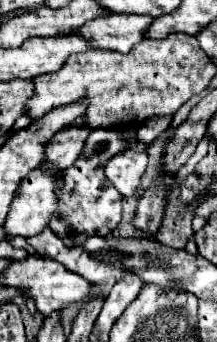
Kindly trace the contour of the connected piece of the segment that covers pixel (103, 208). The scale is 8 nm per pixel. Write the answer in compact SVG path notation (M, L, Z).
M97 127L91 131L87 145L85 145L83 153L79 155L79 159L61 173L63 185L61 185L61 189L57 189L59 209L51 215L49 229L67 247L83 245L89 237L95 237L95 235L107 237L121 221L123 195L119 195L119 191L115 191L115 187L111 187L111 181L105 177L103 169L111 157L115 157L127 149L129 149L129 137L125 137L123 131Z

